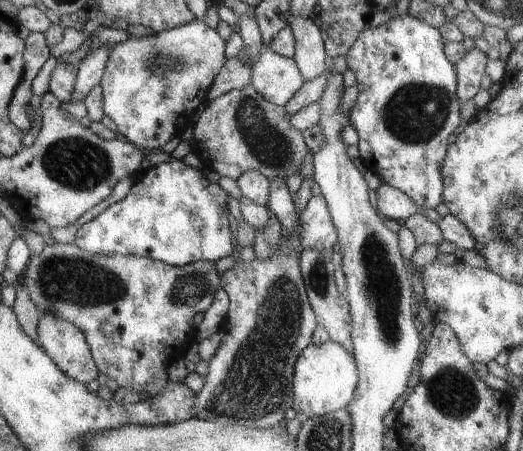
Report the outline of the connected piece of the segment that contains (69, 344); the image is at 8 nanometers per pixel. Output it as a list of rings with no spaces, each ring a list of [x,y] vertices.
[[[41,313],[38,319],[38,343],[44,348],[48,357],[56,363],[56,367],[72,377],[74,381],[88,385],[99,375],[98,366],[94,361],[90,346],[84,333],[76,327],[76,324],[68,323],[54,313]]]

